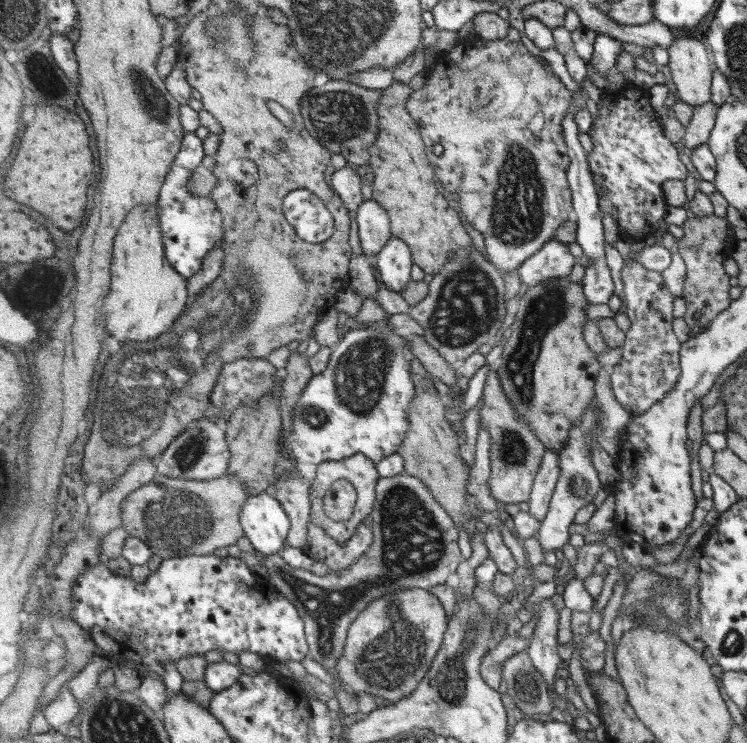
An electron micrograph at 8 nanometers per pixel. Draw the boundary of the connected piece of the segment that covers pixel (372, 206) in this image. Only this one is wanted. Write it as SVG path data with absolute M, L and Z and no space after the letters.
M372 198L361 204L355 220L360 230L360 246L363 253L371 258L377 258L393 235L387 210Z

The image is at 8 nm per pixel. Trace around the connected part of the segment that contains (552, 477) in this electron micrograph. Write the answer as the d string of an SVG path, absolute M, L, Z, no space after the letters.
M546 449L540 471L537 473L528 509L541 521L550 509L550 500L560 479L560 454L555 449Z

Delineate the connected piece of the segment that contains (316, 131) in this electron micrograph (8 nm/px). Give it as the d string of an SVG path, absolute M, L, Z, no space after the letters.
M329 80L324 85L313 87L302 100L301 112L305 118L307 130L319 144L325 146L331 153L342 155L346 161L355 166L369 164L370 148L373 147L380 134L379 127L379 104L382 97L382 89L365 88L353 84L348 80Z

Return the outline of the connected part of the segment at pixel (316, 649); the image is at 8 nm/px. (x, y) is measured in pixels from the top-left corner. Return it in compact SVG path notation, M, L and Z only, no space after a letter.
M407 472L394 477L381 477L376 486L376 497L375 508L369 516L372 519L374 543L363 557L356 560L353 567L341 569L339 572L332 571L324 576L316 576L308 569L292 567L283 558L282 553L262 554L262 565L266 568L270 585L278 589L279 593L283 593L288 600L291 600L300 610L300 616L304 618L310 648L309 655L313 660L320 663L323 669L337 677L338 681L334 690L335 696L340 701L342 713L345 715L355 714L358 717L361 717L359 700L352 693L353 690L350 691L351 688L348 684L341 679L337 670L339 660L345 651L349 628L352 627L353 621L359 618L365 608L386 595L392 596L393 593L403 589L429 590L434 586L445 585L449 576L453 572L457 572L459 565L465 561L463 554L461 554L461 548L459 548L459 530L456 522L449 513L445 512L441 503L423 480Z

